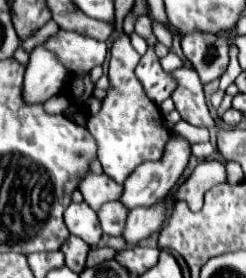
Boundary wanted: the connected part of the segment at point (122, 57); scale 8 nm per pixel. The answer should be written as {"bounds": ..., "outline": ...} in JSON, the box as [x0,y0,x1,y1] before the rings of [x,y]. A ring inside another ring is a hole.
{"bounds":[87,34,171,184],"outline":[[[123,34],[113,42],[111,62],[109,62],[109,90],[103,98],[101,110],[87,120],[87,130],[95,136],[97,158],[103,166],[103,172],[111,176],[117,184],[123,184],[127,176],[147,160],[161,160],[165,144],[171,140],[171,132],[163,124],[163,114],[159,106],[147,98],[143,86],[133,76],[135,66],[141,56],[133,50],[129,36]]]}

